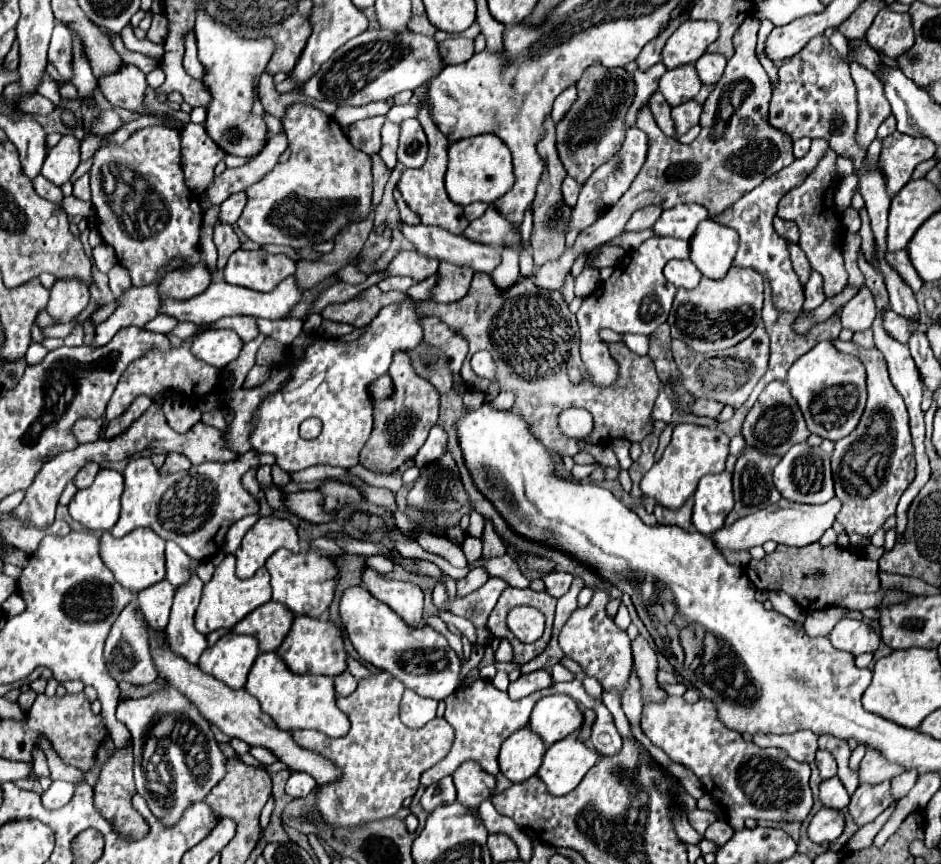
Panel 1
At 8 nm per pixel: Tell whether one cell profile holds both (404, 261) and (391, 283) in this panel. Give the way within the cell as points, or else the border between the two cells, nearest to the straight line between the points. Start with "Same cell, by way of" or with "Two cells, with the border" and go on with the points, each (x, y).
Two cells, with the border (383, 276), (409, 277), (410, 279), (414, 280), (414, 283)

